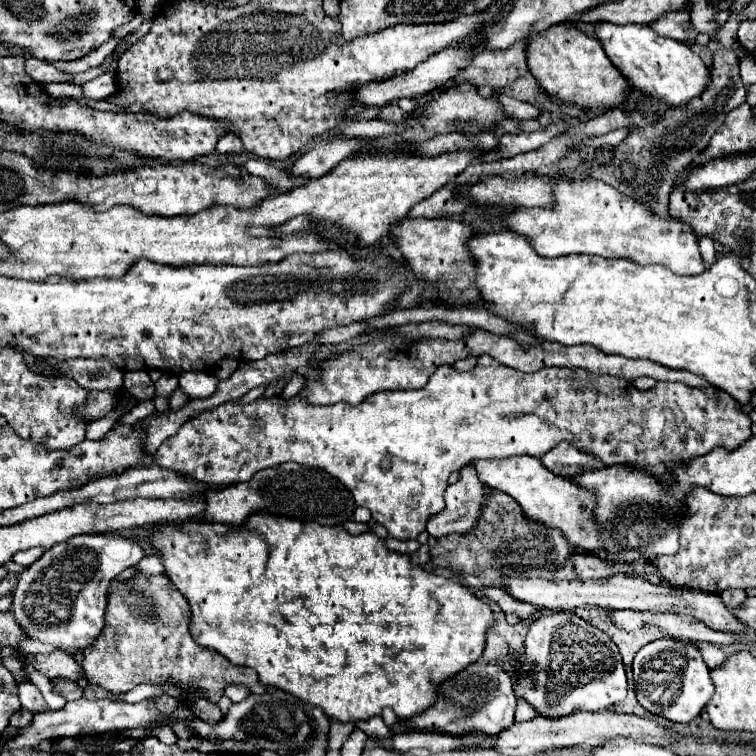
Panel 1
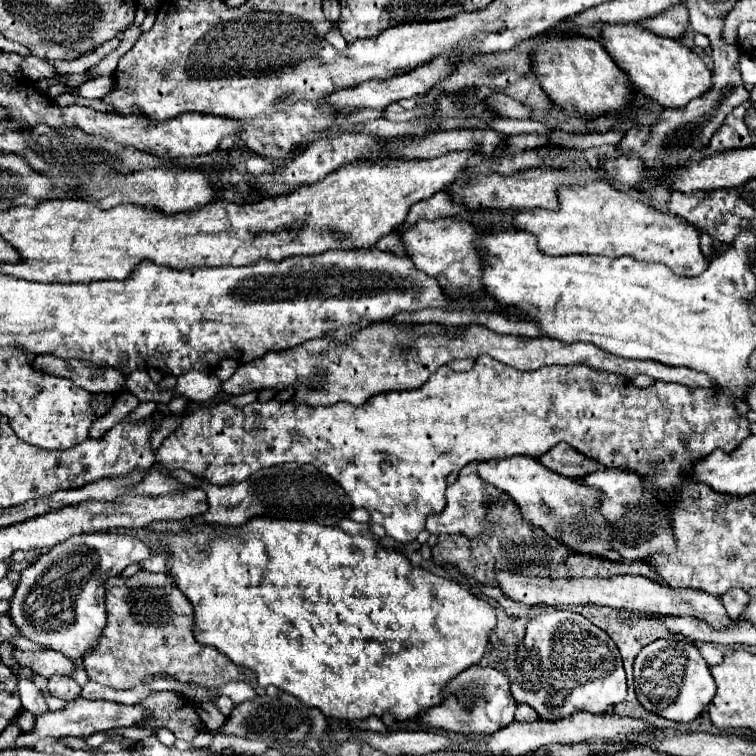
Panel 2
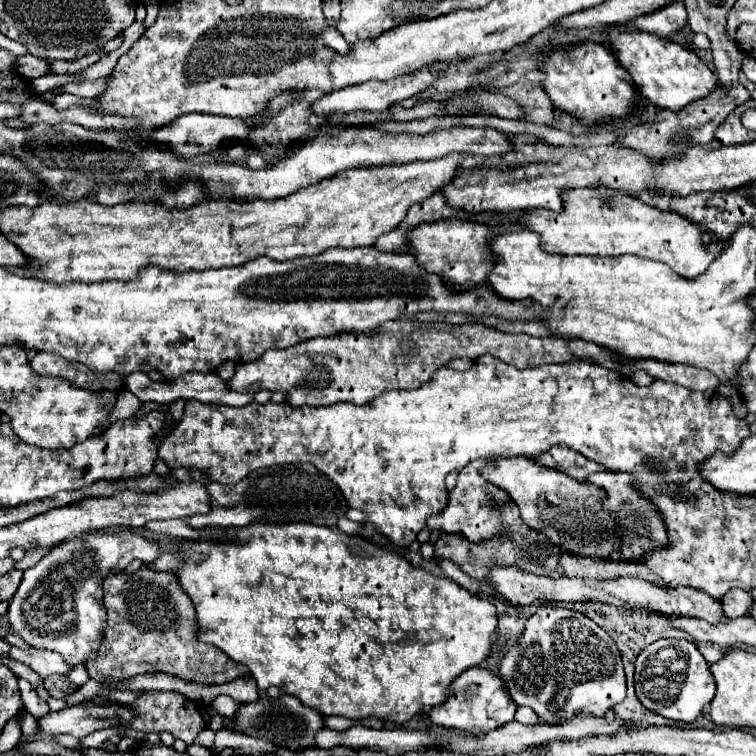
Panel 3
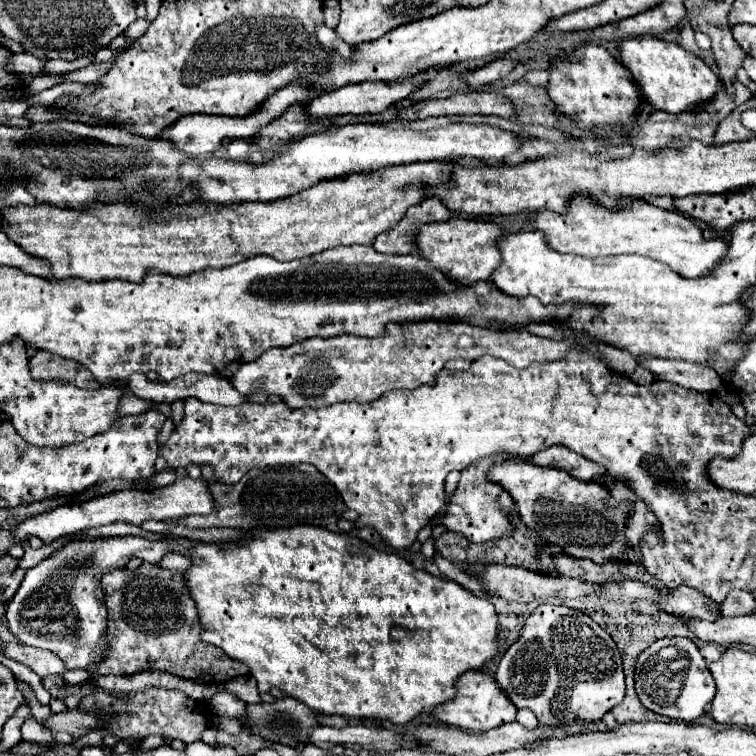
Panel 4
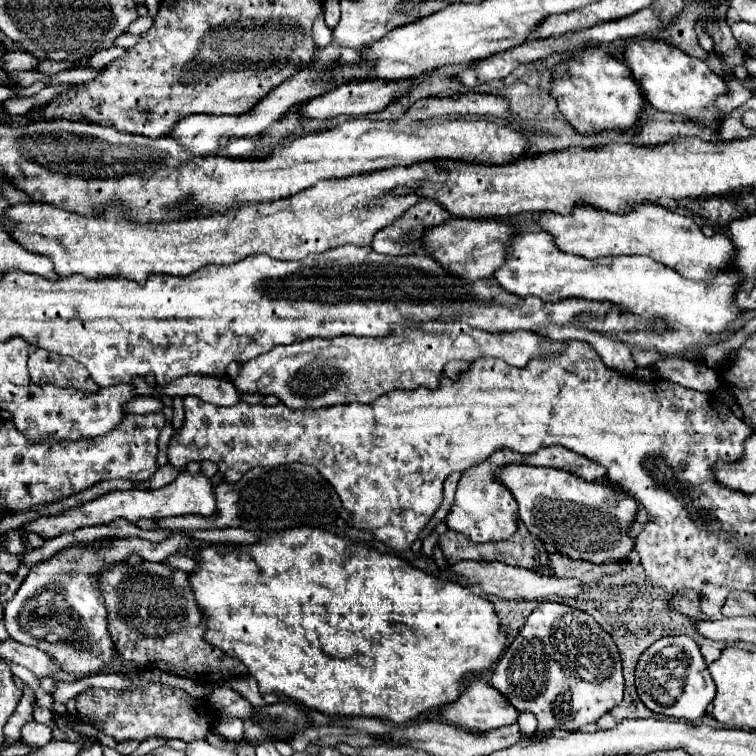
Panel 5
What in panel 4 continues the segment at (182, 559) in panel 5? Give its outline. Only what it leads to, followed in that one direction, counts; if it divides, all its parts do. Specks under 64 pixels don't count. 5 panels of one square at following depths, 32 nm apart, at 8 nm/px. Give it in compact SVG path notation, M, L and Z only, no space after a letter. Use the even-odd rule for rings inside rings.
M170 552L162 558L160 562L162 568L170 568L170 570L178 570L178 572L186 572L190 566L192 566L192 560L184 554L176 554L176 552Z

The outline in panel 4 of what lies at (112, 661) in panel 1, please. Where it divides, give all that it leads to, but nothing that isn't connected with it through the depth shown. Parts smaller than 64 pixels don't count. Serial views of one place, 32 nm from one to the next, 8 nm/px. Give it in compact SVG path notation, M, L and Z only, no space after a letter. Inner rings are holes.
M144 562L136 570L116 568L102 576L102 590L104 590L104 604L108 610L108 642L110 642L108 658L112 660L112 664L116 668L90 668L92 676L100 676L100 674L132 676L132 674L144 672L144 670L164 670L174 676L188 678L188 680L194 680L200 684L226 684L228 680L232 680L236 676L248 674L246 664L232 660L220 648L216 648L212 644L202 646L200 616L196 610L196 602L190 596L190 590L184 582L182 572L172 572L172 570L160 568L158 564L150 564L150 562Z

